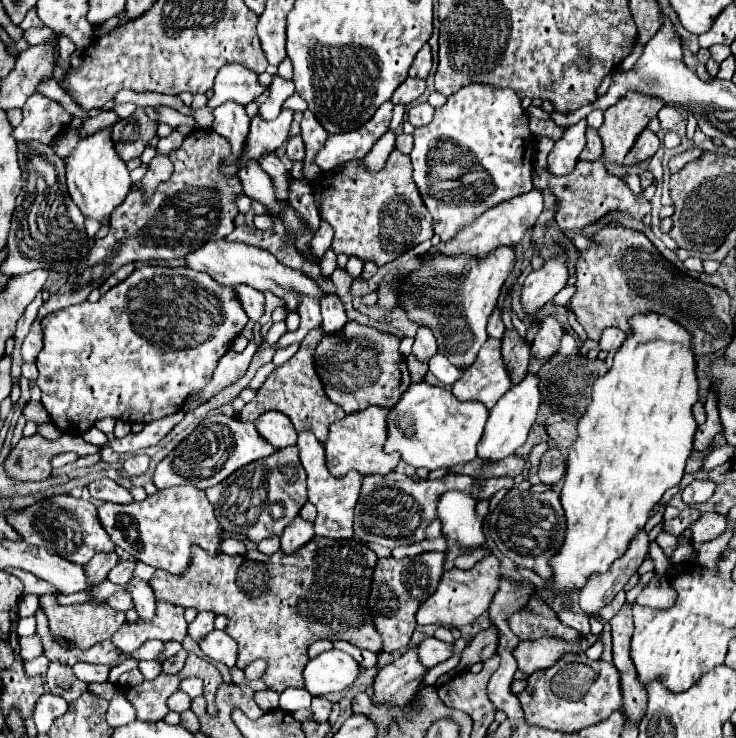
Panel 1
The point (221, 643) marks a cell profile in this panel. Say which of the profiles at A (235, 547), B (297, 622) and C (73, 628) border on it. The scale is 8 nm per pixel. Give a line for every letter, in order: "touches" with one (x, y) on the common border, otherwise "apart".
A: apart
B: touches (236, 643)
C: apart

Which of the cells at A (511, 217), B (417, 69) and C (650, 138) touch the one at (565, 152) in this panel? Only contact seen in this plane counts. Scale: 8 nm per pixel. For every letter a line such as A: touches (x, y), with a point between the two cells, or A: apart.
A: apart
B: apart
C: apart

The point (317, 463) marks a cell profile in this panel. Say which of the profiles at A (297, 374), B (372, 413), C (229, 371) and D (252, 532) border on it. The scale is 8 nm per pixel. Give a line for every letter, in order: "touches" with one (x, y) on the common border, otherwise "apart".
A: touches (312, 434)
B: touches (336, 474)
C: apart
D: touches (304, 471)

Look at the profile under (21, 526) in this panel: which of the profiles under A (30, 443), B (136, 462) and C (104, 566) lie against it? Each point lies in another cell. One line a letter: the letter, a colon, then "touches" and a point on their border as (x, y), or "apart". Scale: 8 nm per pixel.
A: apart
B: apart
C: touches (98, 553)

